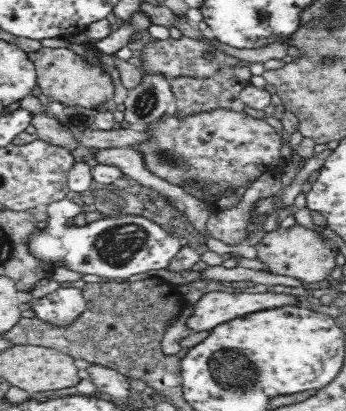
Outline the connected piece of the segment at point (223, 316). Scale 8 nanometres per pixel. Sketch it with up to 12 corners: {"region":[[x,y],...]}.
{"region":[[232,290],[204,294],[186,327],[210,332],[220,323],[284,305],[285,293]]}

